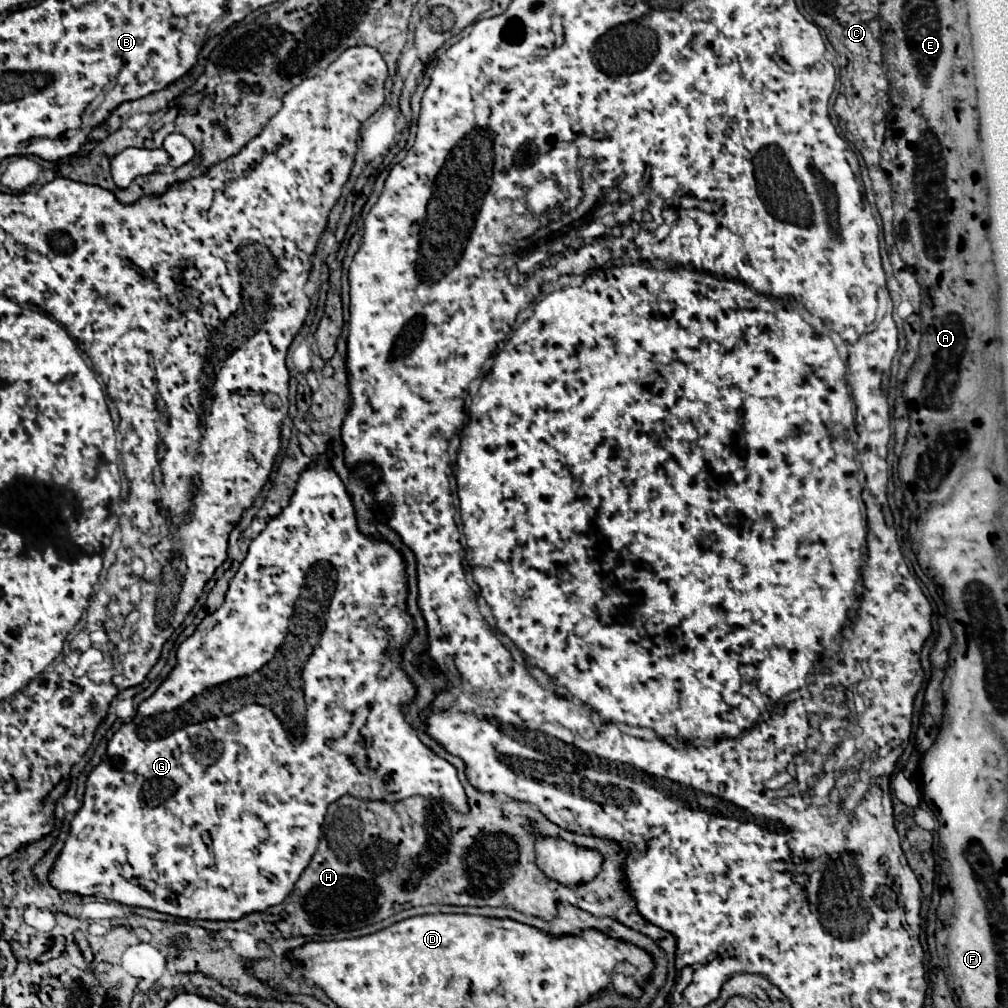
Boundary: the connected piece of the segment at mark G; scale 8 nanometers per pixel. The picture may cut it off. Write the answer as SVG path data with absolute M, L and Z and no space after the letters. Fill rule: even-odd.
M326 451L326 453L318 455L318 459L308 469L304 469L300 473L300 479L290 497L290 503L282 509L280 515L276 515L268 521L266 529L256 539L252 539L246 559L242 561L236 575L230 579L224 605L220 609L216 609L212 615L206 615L202 619L202 623L196 627L196 631L186 641L180 643L180 647L176 651L176 667L162 681L162 685L152 693L152 697L144 699L138 705L134 721L124 723L114 733L114 737L108 741L108 749L106 749L108 757L104 757L88 775L82 807L70 821L68 839L48 873L50 885L56 887L58 891L104 897L110 901L118 901L122 905L148 907L148 909L168 913L174 917L184 917L184 919L236 921L248 913L266 911L268 907L282 903L290 895L290 891L294 889L294 883L302 875L302 871L308 867L308 863L318 847L320 827L324 823L328 805L338 801L344 795L360 797L360 789L368 786L376 798L387 801L392 798L394 801L400 801L406 797L412 797L412 795L422 795L422 797L444 801L458 813L470 811L468 797L464 793L462 783L458 781L454 765L444 761L430 747L426 747L418 739L416 729L412 725L408 725L408 721L402 713L404 705L416 697L416 685L410 683L410 679L406 675L394 673L390 679L382 679L378 675L378 671L384 665L384 651L390 641L390 635L388 635L388 629L372 627L368 623L370 621L368 617L372 617L372 613L376 613L378 617L384 617L392 605L398 605L398 607L406 605L406 599L408 599L406 563L404 563L402 553L396 551L388 541L378 541L378 539L368 537L358 531L352 497L348 495L338 473L332 469L332 459L334 459L334 453ZM268 565L276 565L276 567L280 567L280 571L274 575L262 573L260 567L268 567ZM294 615L296 615L296 643L288 645L286 635L288 635L290 619L294 619ZM278 647L280 647L280 661L272 661ZM276 687L288 687L288 691L302 691L302 693L296 693L296 697L292 697L292 695L276 697ZM368 703L372 703L372 711L370 711L368 723L366 723L366 727L363 727L361 733L365 738L369 758L371 758L371 763L374 763L376 771L375 773L360 773L346 755L340 755L334 749L330 749L328 741L336 741L336 739L344 737L352 725L356 709L362 705L368 705ZM384 777L389 781L389 790L385 795L379 791L379 782Z

